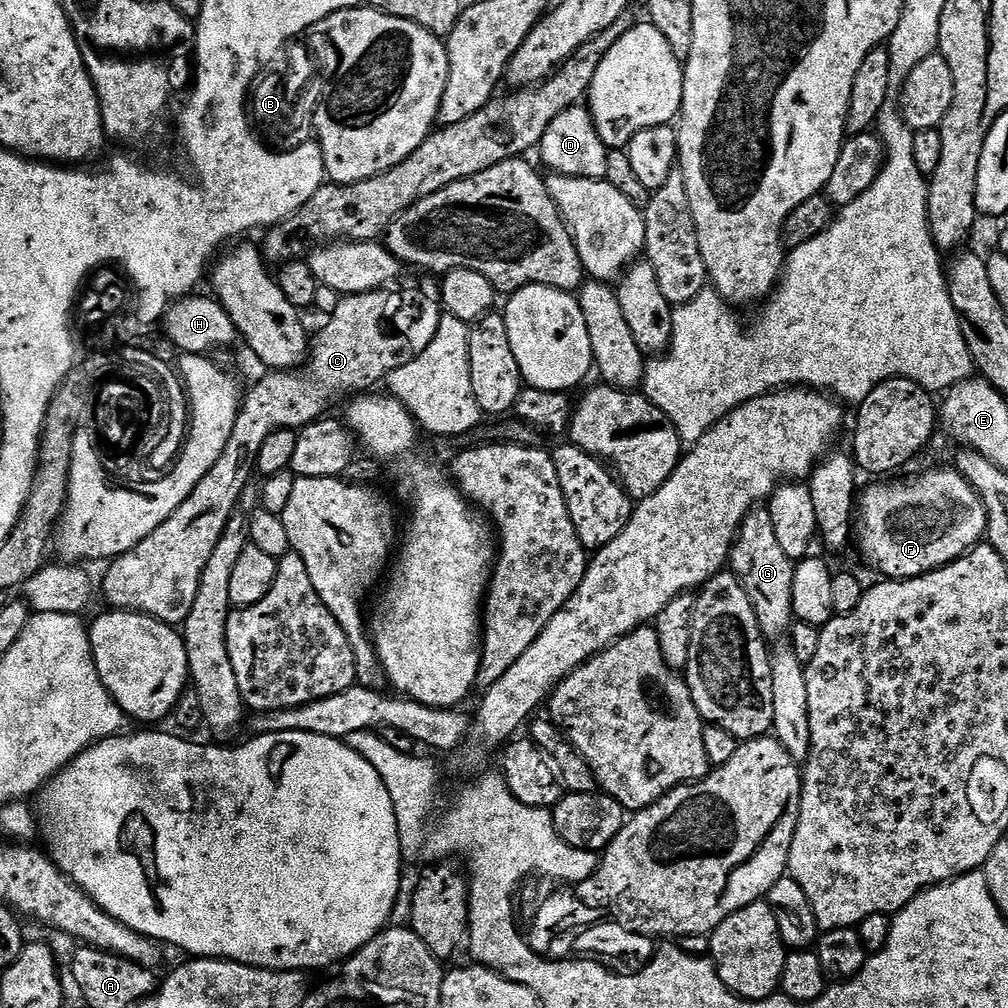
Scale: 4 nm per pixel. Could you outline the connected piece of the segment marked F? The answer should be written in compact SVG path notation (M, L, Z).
M955 467L940 468L937 472L924 472L905 484L872 482L858 496L858 544L860 552L889 580L909 580L925 576L935 568L944 568L985 539L988 515L978 493L966 482Z

